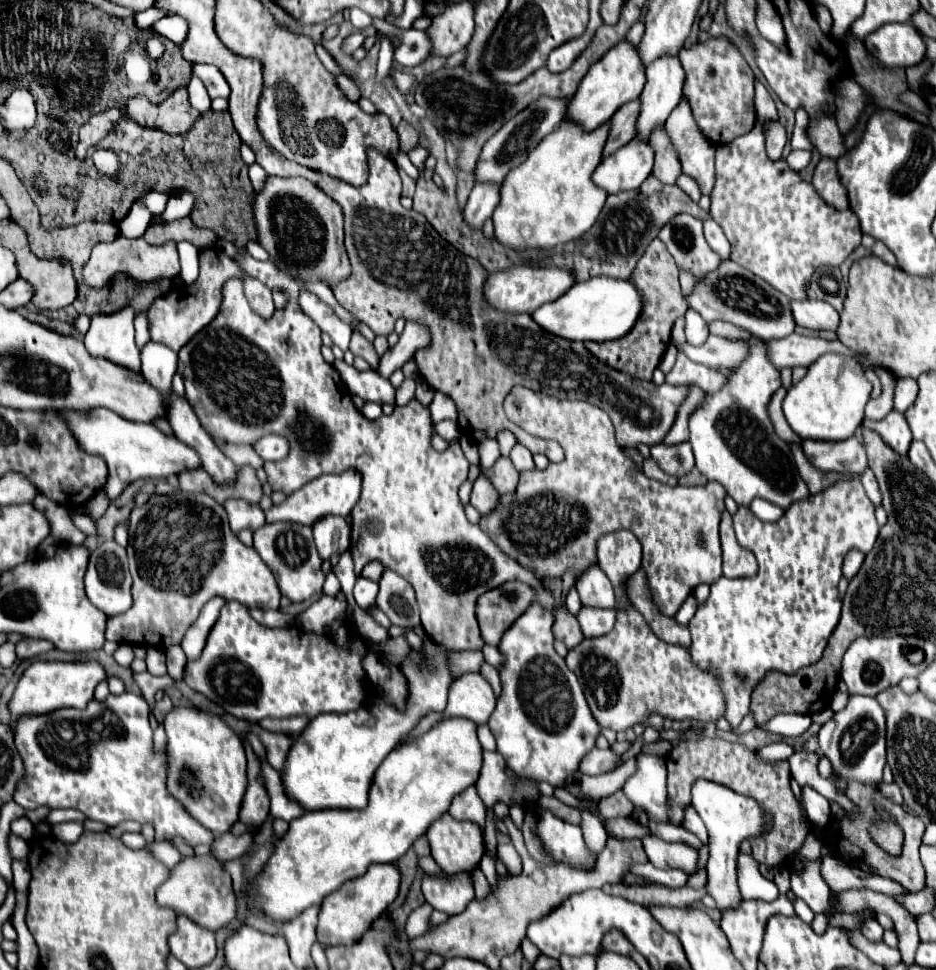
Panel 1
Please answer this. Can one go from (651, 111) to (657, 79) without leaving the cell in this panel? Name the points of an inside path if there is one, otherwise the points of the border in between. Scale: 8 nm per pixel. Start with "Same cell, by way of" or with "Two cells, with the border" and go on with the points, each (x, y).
Same cell, by way of (653, 95)

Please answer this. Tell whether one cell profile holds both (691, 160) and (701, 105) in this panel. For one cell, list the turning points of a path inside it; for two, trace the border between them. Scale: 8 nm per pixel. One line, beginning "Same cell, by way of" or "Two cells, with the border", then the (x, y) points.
Two cells, with the border (683, 97), (685, 97), (692, 109), (695, 123), (698, 125), (702, 136), (710, 144), (717, 145)

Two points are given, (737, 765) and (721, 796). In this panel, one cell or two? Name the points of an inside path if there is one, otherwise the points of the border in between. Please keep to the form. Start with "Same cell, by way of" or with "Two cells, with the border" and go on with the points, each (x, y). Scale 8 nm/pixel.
Two cells, with the border (691, 805), (692, 786), (699, 779), (704, 779), (727, 786), (734, 790), (734, 792), (751, 796), (761, 806)

